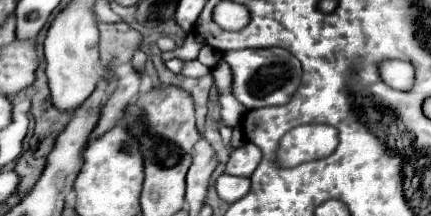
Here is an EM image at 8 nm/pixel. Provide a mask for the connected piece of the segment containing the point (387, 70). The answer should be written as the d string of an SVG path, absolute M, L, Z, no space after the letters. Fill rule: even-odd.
M385 61L381 63L381 79L393 89L409 91L415 81L415 71L407 61Z

